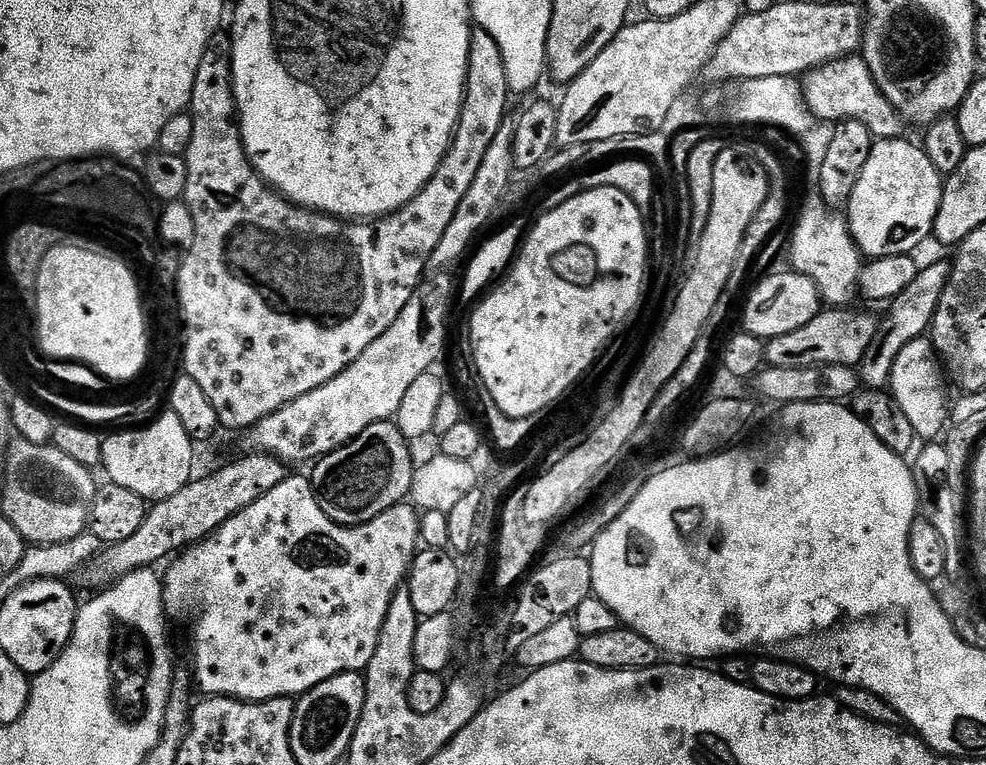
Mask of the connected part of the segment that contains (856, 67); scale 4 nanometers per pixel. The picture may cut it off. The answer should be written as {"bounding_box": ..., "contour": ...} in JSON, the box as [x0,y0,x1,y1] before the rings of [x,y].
{"bounding_box":[802,55,905,140],"contour":[[[859,55],[843,56],[841,60],[831,60],[821,68],[813,68],[803,77],[802,83],[808,107],[819,119],[821,116],[824,120],[832,120],[831,122],[860,120],[870,129],[873,137],[881,140],[894,140],[905,135],[905,113],[894,102],[890,102],[890,98],[886,98]]]}

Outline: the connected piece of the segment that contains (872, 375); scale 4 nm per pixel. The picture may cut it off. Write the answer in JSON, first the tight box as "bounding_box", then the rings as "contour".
{"bounding_box":[858,263,949,388],"contour":[[[925,263],[914,278],[914,282],[910,282],[906,290],[892,297],[887,305],[888,313],[885,314],[884,320],[882,316],[879,321],[876,337],[870,342],[866,354],[858,365],[858,375],[863,387],[884,388],[892,379],[894,358],[898,358],[898,354],[902,352],[902,346],[906,346],[906,342],[917,340],[919,336],[925,335],[931,329],[932,319],[942,296],[942,290],[948,281],[949,271],[947,263],[928,265]]]}

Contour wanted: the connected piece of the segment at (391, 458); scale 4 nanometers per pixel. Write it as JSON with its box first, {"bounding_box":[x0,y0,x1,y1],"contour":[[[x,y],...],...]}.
{"bounding_box":[310,420,414,526],"contour":[[[379,420],[366,426],[362,434],[358,434],[353,440],[347,440],[342,447],[335,448],[332,452],[321,456],[315,461],[313,468],[316,469],[310,472],[310,479],[322,510],[331,520],[351,526],[365,524],[366,521],[372,520],[388,508],[401,503],[412,490],[414,463],[412,464],[412,452],[408,448],[411,448],[409,441],[404,439],[396,423],[392,420]]]}

